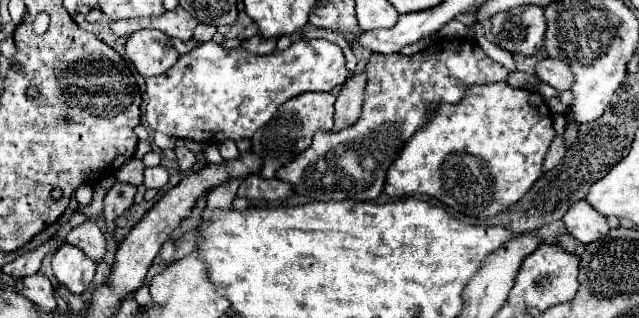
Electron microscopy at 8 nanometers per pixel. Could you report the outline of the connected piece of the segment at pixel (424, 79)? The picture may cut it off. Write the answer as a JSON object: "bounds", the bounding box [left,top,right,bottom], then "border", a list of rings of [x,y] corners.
{"bounds":[275,37,509,201],"border":[[[451,37],[441,39],[433,47],[427,47],[415,55],[403,55],[403,53],[373,53],[367,63],[367,93],[363,103],[363,113],[351,127],[343,131],[319,131],[315,133],[315,139],[303,155],[297,155],[291,159],[291,163],[285,163],[277,173],[275,179],[291,183],[293,191],[297,195],[305,195],[311,201],[339,201],[339,199],[353,199],[353,201],[377,201],[377,197],[383,193],[387,169],[401,153],[403,145],[431,121],[433,111],[439,107],[439,103],[459,103],[465,95],[465,91],[471,85],[485,85],[485,83],[497,83],[505,81],[509,75],[507,67],[495,63],[485,55],[485,51],[465,39],[465,37]]]}

